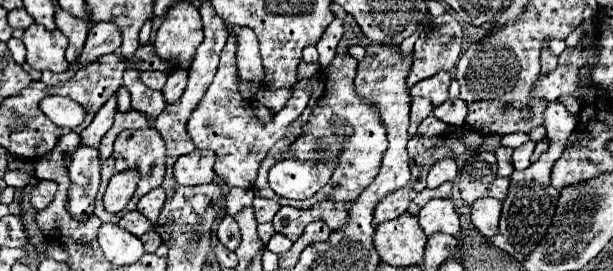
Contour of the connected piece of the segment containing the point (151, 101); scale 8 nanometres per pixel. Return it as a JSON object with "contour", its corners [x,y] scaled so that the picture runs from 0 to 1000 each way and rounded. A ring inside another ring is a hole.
{"contour":[[[209,258],[202,280],[202,317],[212,332],[215,347],[215,399],[238,421],[241,435],[254,435],[268,391],[271,369],[264,369],[264,339],[245,332],[241,317],[235,317],[228,303],[228,266],[225,258]]]}

